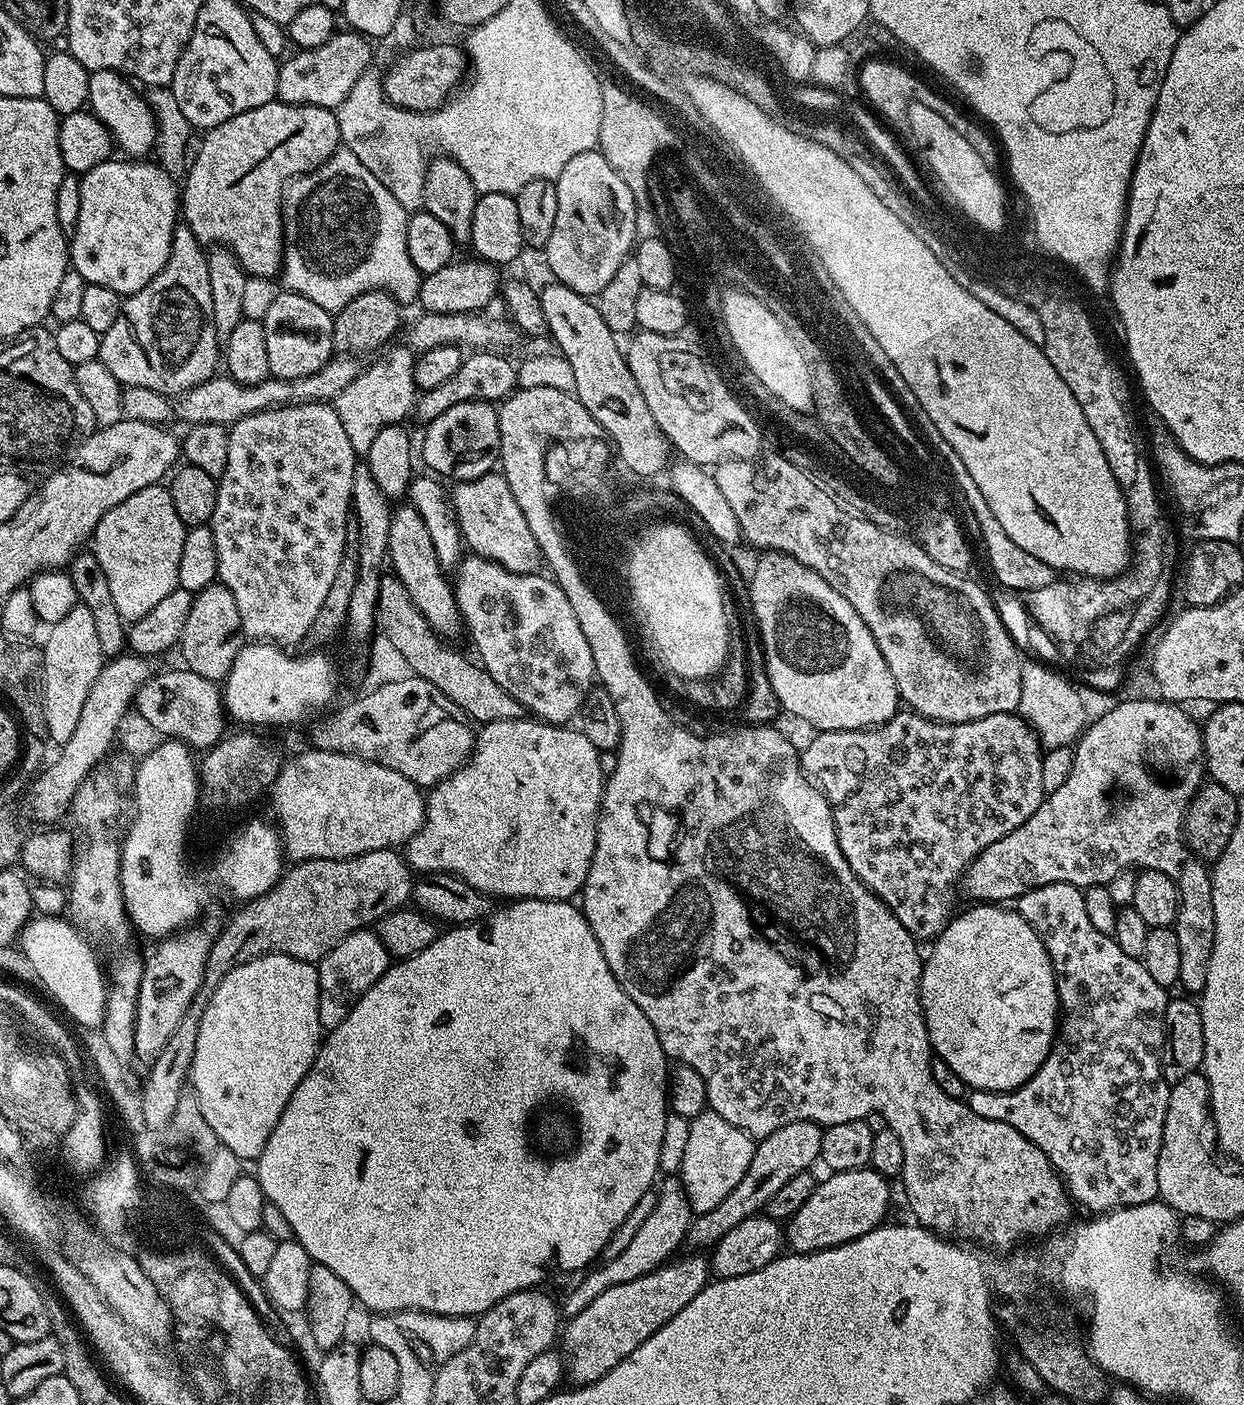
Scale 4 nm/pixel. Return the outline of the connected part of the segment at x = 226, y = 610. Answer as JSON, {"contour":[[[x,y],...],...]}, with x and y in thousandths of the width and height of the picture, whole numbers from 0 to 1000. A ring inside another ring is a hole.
{"contour":[[[176,414],[157,422],[143,459],[143,464],[148,466],[147,475],[152,475],[156,480],[162,480],[162,483],[178,485],[182,483],[185,474],[188,474],[188,468],[191,468],[194,460],[195,440],[191,440],[188,423],[185,423],[185,420],[182,420],[182,417]]]}

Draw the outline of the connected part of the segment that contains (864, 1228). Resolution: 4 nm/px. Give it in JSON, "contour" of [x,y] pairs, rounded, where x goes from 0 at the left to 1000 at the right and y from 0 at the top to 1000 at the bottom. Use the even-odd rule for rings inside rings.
{"contour":[[[701,831],[691,831],[690,833],[680,833],[679,834],[670,834],[668,836],[663,836],[663,840],[660,839],[656,843],[654,850],[651,850],[651,853],[648,853],[648,856],[645,856],[645,858],[641,858],[641,861],[636,865],[634,868],[632,869],[632,885],[637,892],[645,893],[648,891],[660,891],[665,888],[670,888],[670,887],[677,887],[680,884],[684,883],[689,883],[693,881],[693,878],[699,878],[699,875],[708,873],[711,870],[712,866],[711,865],[714,863],[714,856],[717,854],[717,848],[714,846],[714,843],[715,843],[715,838],[706,836],[702,833]]]}

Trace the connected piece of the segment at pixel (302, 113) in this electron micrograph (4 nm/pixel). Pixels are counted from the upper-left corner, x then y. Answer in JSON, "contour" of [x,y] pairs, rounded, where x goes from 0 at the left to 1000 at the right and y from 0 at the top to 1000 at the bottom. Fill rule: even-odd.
{"contour":[[[223,70],[214,75],[204,75],[204,78],[188,81],[188,84],[166,92],[163,97],[164,100],[158,112],[157,108],[154,112],[146,128],[147,159],[160,174],[182,178],[200,196],[221,197],[228,186],[228,137],[239,125],[252,122],[274,105],[269,79],[248,74],[227,74]]]}

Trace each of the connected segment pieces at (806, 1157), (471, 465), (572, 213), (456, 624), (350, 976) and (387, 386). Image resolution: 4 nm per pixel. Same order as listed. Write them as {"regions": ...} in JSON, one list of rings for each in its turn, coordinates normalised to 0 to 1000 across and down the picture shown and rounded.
{"regions":[[[[642,797],[635,799],[622,804],[622,807],[613,809],[608,814],[596,841],[593,841],[593,844],[590,844],[590,847],[587,847],[587,850],[584,850],[584,853],[580,853],[580,856],[574,858],[574,861],[557,865],[556,872],[550,879],[549,889],[555,893],[568,890],[584,878],[590,875],[593,870],[609,865],[614,860],[616,856],[619,856],[619,853],[622,853],[625,847],[629,847],[629,844],[635,841],[635,838],[641,838],[641,836],[650,833],[654,831],[652,828],[655,829],[658,826],[662,806],[662,803],[660,801]]],[[[378,285],[362,289],[359,295],[343,300],[341,317],[336,322],[341,324],[342,334],[355,340],[364,339],[364,342],[383,342],[400,332],[402,327],[402,304],[400,293],[393,285]]],[[[482,107],[465,108],[452,118],[452,124],[445,129],[449,138],[449,153],[445,155],[445,167],[436,178],[441,184],[441,191],[449,201],[454,202],[465,209],[478,212],[482,210],[484,204],[494,198],[497,189],[509,181],[511,169],[511,144],[503,130],[494,122],[492,114],[488,114]]],[[[322,357],[314,362],[314,380],[312,381],[312,399],[314,406],[322,411],[326,417],[333,431],[339,434],[339,440],[346,443],[346,446],[355,454],[371,452],[371,439],[367,431],[367,423],[364,416],[359,411],[359,406],[349,393],[349,385],[342,377],[342,372],[336,366],[336,363],[330,357]]],[[[289,660],[275,668],[275,670],[272,670],[272,673],[268,673],[268,676],[265,676],[265,679],[256,685],[254,690],[257,702],[256,725],[258,730],[264,732],[273,730],[278,725],[280,718],[289,712],[291,707],[294,707],[294,705],[297,705],[297,702],[301,702],[307,693],[310,693],[313,688],[314,681],[309,668],[299,660]]],[[[326,243],[316,246],[306,251],[307,253],[299,260],[294,260],[288,269],[281,272],[268,285],[270,294],[288,325],[295,324],[305,306],[312,302],[324,301],[330,290],[332,293],[336,283],[336,277],[332,272],[335,250]]]]}

